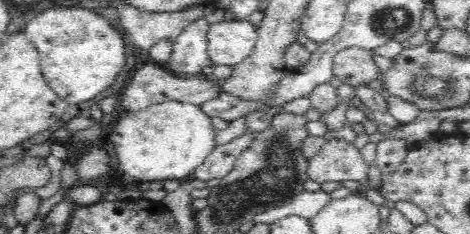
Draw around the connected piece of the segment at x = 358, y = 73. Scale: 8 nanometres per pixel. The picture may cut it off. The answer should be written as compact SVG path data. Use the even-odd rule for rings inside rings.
M347 47L339 51L333 59L334 77L349 85L366 85L381 77L381 70L377 68L373 51L361 47Z

